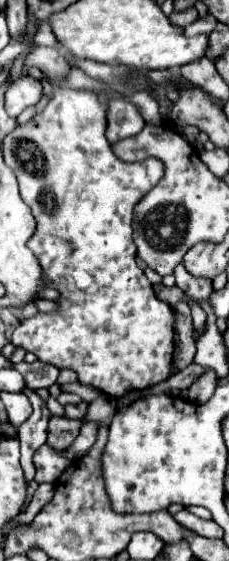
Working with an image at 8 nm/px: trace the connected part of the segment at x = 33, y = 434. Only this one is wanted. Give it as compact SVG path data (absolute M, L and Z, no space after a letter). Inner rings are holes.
M26 388L24 394L30 398L32 402L32 416L18 428L18 440L20 440L20 464L22 464L22 470L24 470L24 476L26 476L26 484L32 482L34 478L34 464L32 464L32 456L34 452L46 442L46 436L48 436L48 420L50 420L50 410L46 408L46 404L40 400L40 396Z

